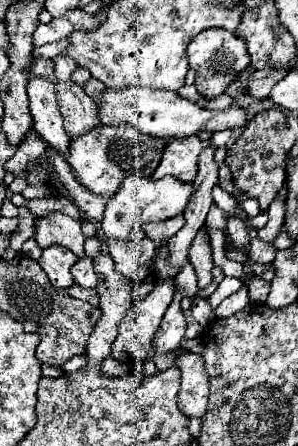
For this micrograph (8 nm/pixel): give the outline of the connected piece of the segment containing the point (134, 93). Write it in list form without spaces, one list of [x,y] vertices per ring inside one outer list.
[[[126,87],[124,91],[104,89],[102,101],[98,103],[98,119],[102,123],[130,123],[144,133],[152,137],[188,137],[196,135],[198,131],[222,131],[222,129],[238,129],[246,123],[246,109],[230,107],[222,111],[208,111],[200,109],[194,101],[182,99],[174,91],[162,91],[162,89],[146,89],[146,87]]]

